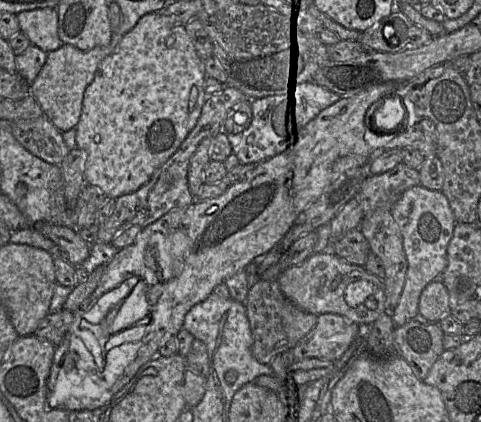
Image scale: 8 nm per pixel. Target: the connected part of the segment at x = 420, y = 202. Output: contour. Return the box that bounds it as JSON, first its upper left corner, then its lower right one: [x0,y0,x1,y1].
[391,185,457,328]

